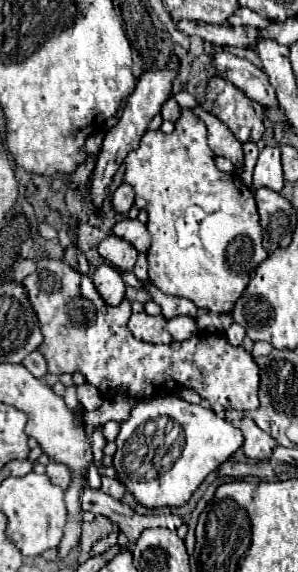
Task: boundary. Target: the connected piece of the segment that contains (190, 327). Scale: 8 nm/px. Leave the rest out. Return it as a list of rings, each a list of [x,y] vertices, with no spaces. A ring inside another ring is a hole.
[[[175,317],[167,321],[167,331],[171,333],[173,341],[185,341],[197,333],[197,325],[193,317]]]

